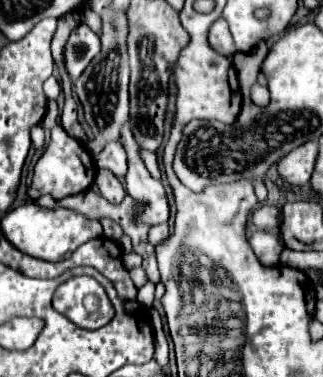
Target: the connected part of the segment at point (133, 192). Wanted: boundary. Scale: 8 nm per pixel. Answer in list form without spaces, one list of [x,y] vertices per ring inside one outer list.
[[[129,122],[121,126],[121,142],[127,152],[127,176],[125,176],[125,188],[127,194],[133,196],[137,202],[145,204],[145,210],[141,214],[141,220],[149,226],[161,224],[169,220],[169,200],[165,194],[165,188],[159,180],[153,180],[147,172],[141,156],[139,156],[139,144],[135,142],[135,136],[131,132]]]

